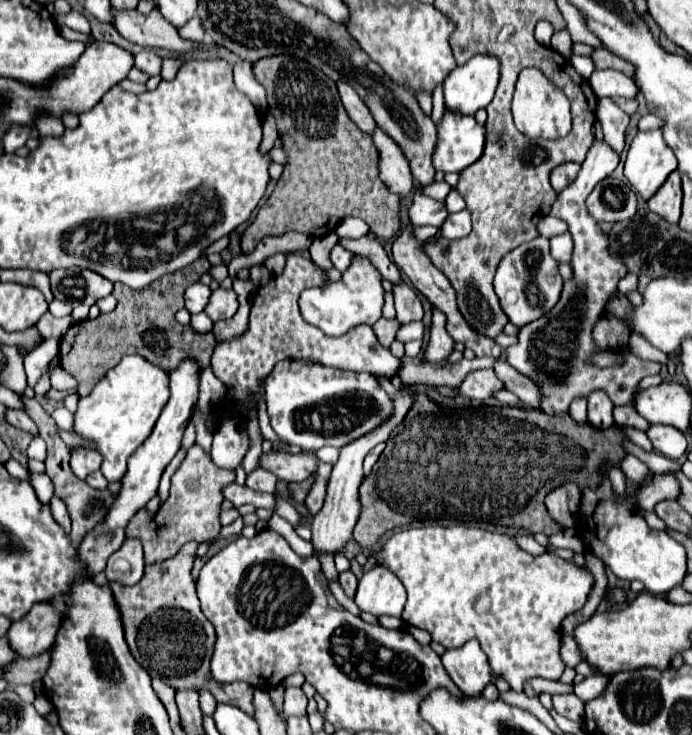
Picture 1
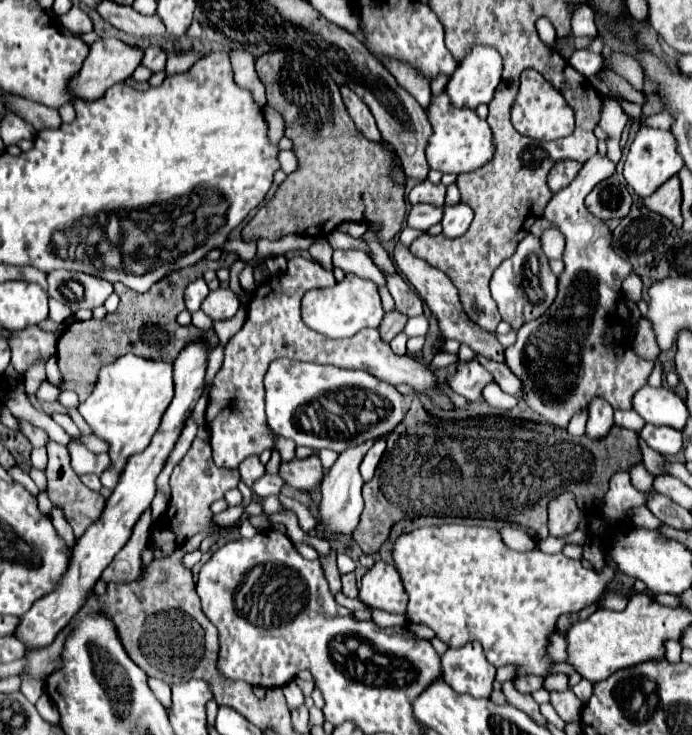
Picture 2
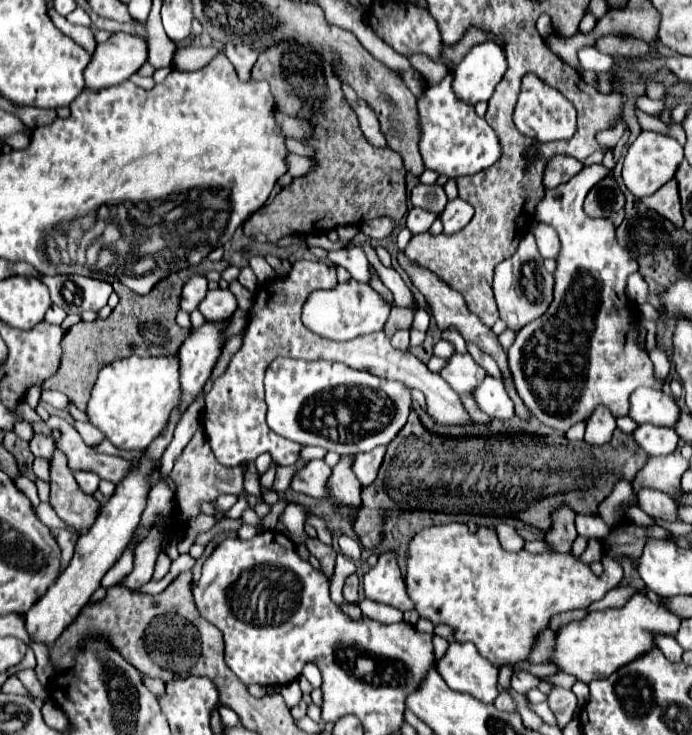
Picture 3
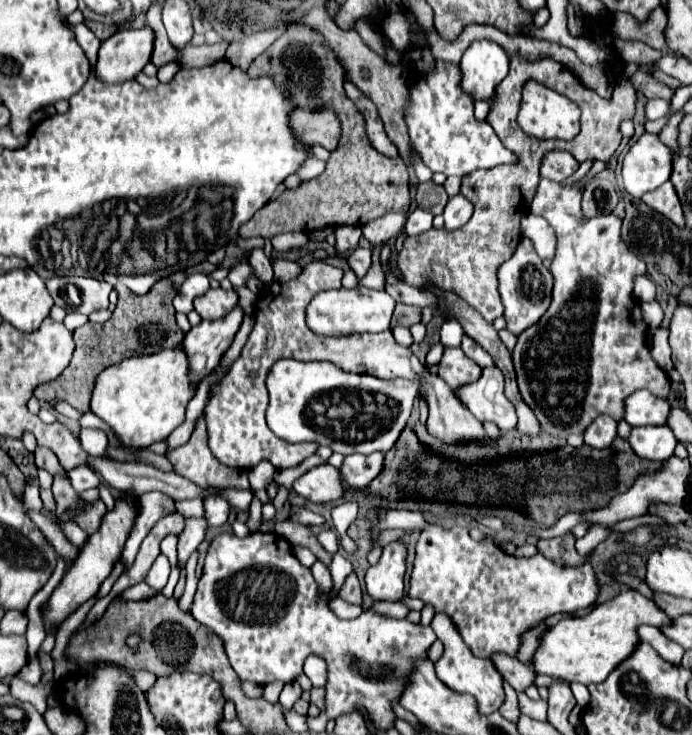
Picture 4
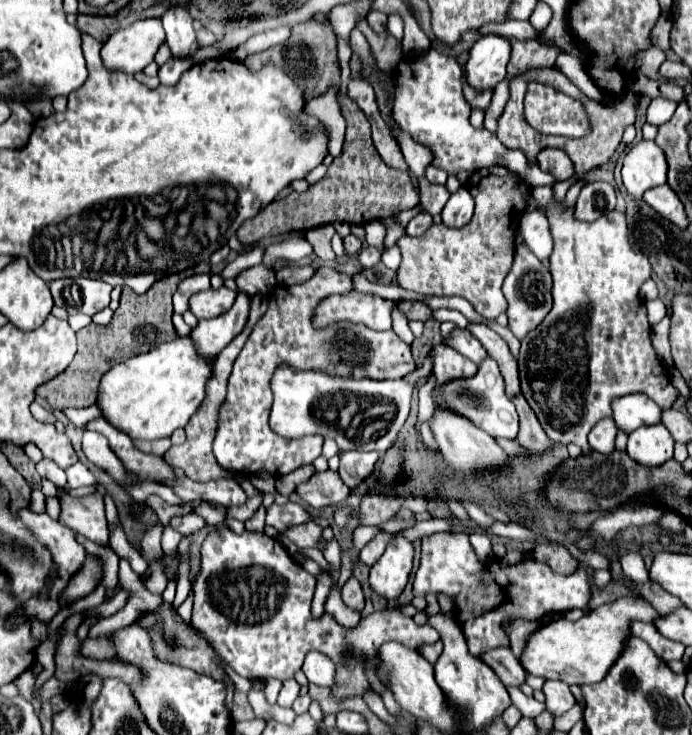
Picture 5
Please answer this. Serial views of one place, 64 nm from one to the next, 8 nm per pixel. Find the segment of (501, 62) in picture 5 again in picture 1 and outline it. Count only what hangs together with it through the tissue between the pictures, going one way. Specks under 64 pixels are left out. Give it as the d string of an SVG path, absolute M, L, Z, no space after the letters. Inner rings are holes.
M474 56L464 66L456 66L444 80L444 106L452 112L474 116L480 108L486 108L494 96L498 84L498 60L494 56Z

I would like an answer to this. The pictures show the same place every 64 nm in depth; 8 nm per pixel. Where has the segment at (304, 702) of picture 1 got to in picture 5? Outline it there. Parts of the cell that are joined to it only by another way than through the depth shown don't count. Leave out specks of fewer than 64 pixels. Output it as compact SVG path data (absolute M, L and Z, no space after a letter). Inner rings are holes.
M292 678L292 680L286 680L280 694L278 694L278 706L284 706L284 708L290 708L294 704L294 700L298 698L300 694L300 684Z

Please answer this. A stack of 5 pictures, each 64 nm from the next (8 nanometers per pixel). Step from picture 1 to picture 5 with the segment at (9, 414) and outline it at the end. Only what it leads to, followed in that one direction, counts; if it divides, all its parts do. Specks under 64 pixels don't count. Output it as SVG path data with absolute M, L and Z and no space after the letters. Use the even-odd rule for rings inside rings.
M42 458L38 464L36 464L36 470L40 476L52 480L56 484L56 488L64 488L66 486L66 474L60 466L56 466L54 460L50 458Z

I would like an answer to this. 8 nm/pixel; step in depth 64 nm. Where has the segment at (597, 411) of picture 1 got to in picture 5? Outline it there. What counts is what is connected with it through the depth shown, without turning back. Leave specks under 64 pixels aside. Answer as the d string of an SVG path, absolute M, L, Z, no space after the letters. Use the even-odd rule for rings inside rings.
M602 418L588 434L590 448L598 452L612 452L614 450L614 438L616 438L616 424L612 418Z

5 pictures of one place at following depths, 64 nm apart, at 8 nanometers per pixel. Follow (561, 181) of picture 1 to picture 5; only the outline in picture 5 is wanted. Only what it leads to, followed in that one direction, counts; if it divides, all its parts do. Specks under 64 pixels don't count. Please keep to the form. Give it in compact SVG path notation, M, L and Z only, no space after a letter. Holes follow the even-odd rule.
M552 148L542 150L538 156L538 166L542 172L552 174L556 180L568 180L574 174L572 160L562 150L552 150Z

